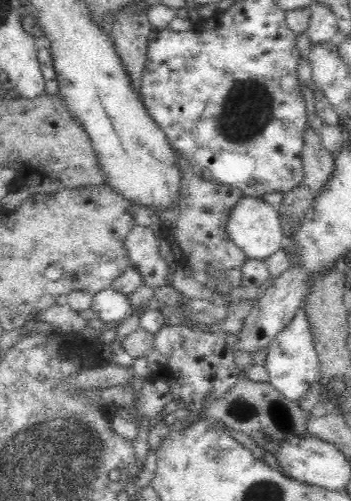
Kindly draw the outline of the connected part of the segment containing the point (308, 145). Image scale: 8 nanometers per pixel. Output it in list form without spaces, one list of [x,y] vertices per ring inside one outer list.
[[[310,126],[305,130],[302,156],[304,167],[302,183],[311,191],[320,194],[333,175],[335,157],[323,148],[319,133]]]

